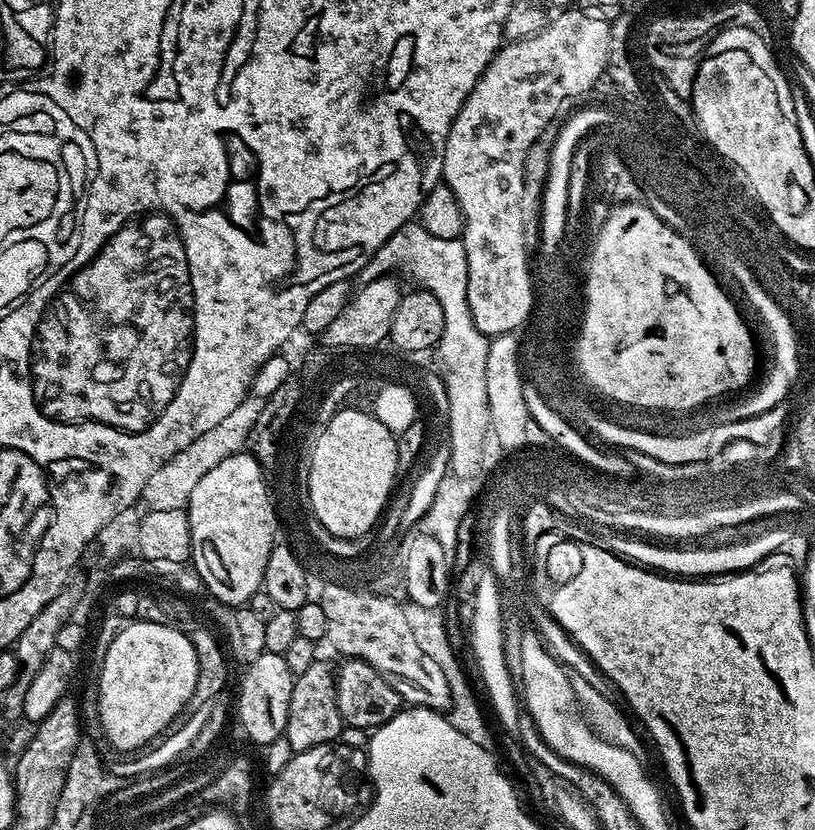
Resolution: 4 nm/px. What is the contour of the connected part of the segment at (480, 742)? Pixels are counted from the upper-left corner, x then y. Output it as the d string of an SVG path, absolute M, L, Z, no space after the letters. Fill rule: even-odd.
M412 610L408 612L410 630L414 634L414 639L426 655L431 660L438 662L439 669L446 676L446 682L450 686L450 698L452 707L447 711L448 721L458 730L458 734L466 734L470 742L477 746L482 746L482 750L492 752L495 749L496 740L492 737L492 732L488 729L488 724L484 721L484 712L480 709L480 704L476 701L476 696L472 693L472 688L468 685L468 680L464 677L464 672L460 669L460 664L456 661L456 656L452 653L452 644L448 641L448 628L444 625L443 611L440 610Z

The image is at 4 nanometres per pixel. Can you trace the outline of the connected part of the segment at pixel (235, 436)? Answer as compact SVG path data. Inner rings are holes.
M249 394L242 402L238 402L238 407L231 414L222 422L218 422L218 426L214 426L214 430L206 430L206 434L190 442L186 450L162 462L162 466L158 466L158 470L154 470L150 478L146 478L146 486L140 491L139 503L145 504L143 507L149 512L187 509L190 494L194 494L194 486L198 486L202 474L210 474L210 470L214 470L214 466L218 466L222 458L230 458L247 449L250 430L253 429L258 416L262 414L264 403L261 397Z

